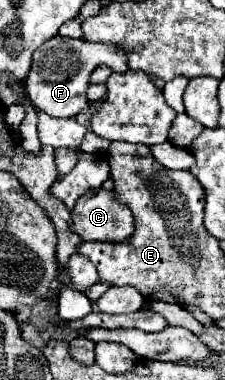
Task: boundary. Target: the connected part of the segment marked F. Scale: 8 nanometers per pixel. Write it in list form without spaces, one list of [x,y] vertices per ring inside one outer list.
[[[53,36],[43,46],[39,46],[33,52],[33,62],[31,70],[27,74],[25,86],[27,86],[27,96],[31,104],[35,104],[39,110],[47,112],[53,118],[75,118],[83,110],[89,108],[89,98],[87,98],[87,86],[89,86],[89,76],[91,72],[107,64],[113,70],[127,70],[127,52],[119,44],[93,44],[83,38],[63,38],[63,36]]]

